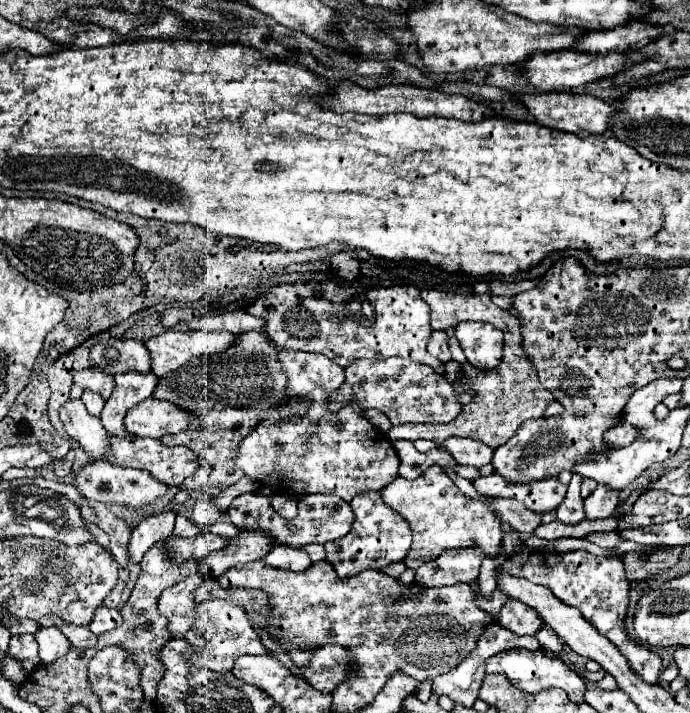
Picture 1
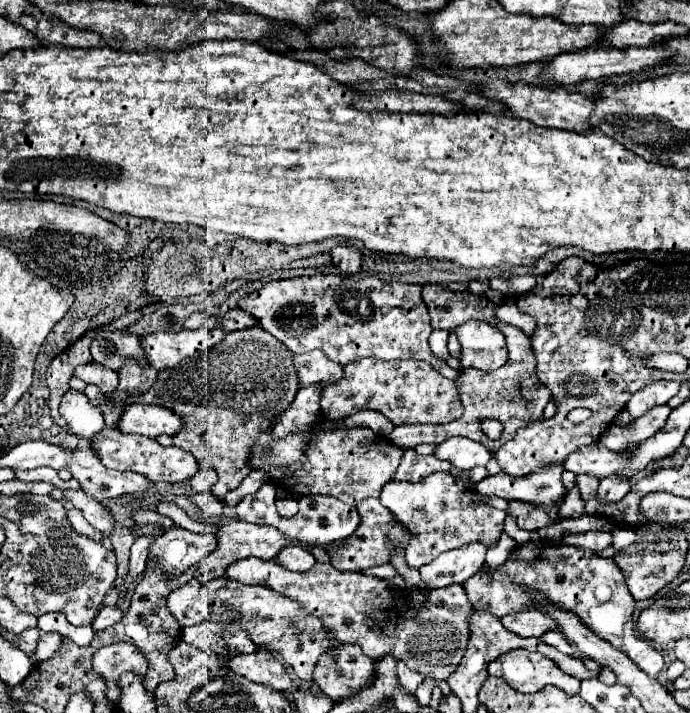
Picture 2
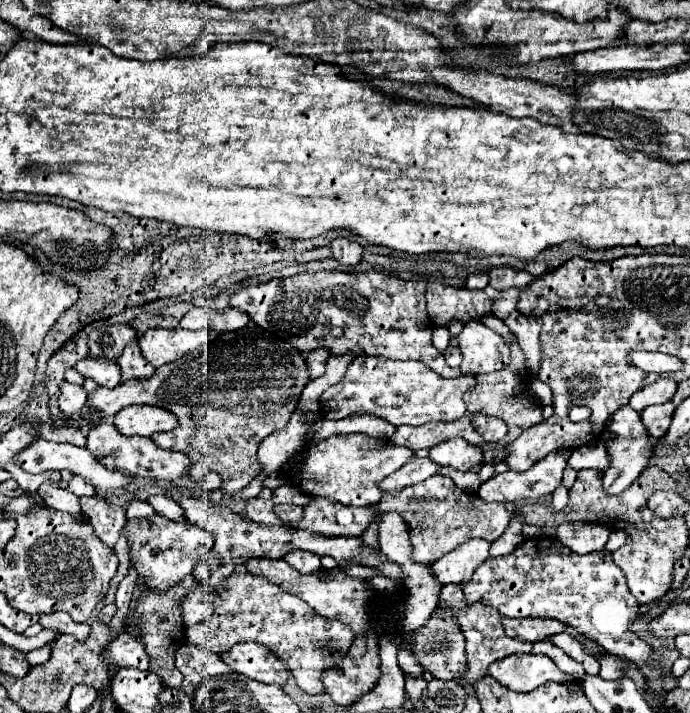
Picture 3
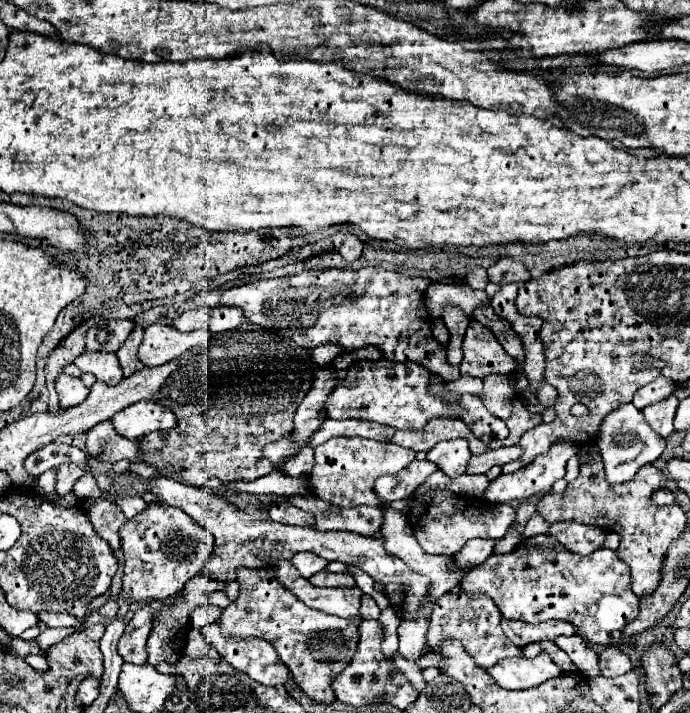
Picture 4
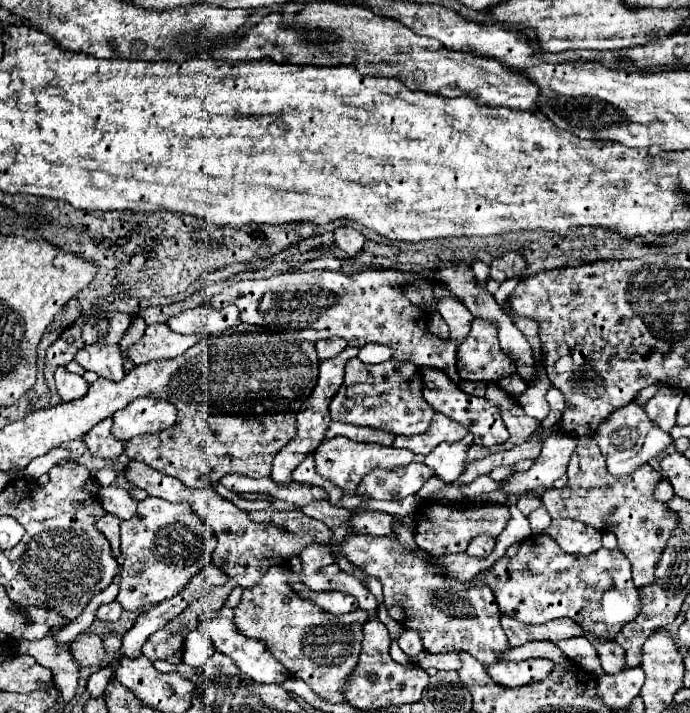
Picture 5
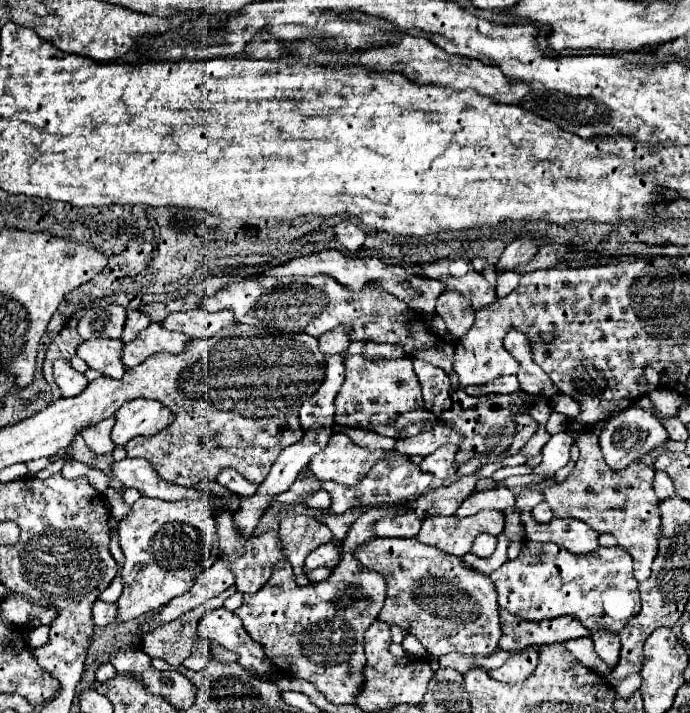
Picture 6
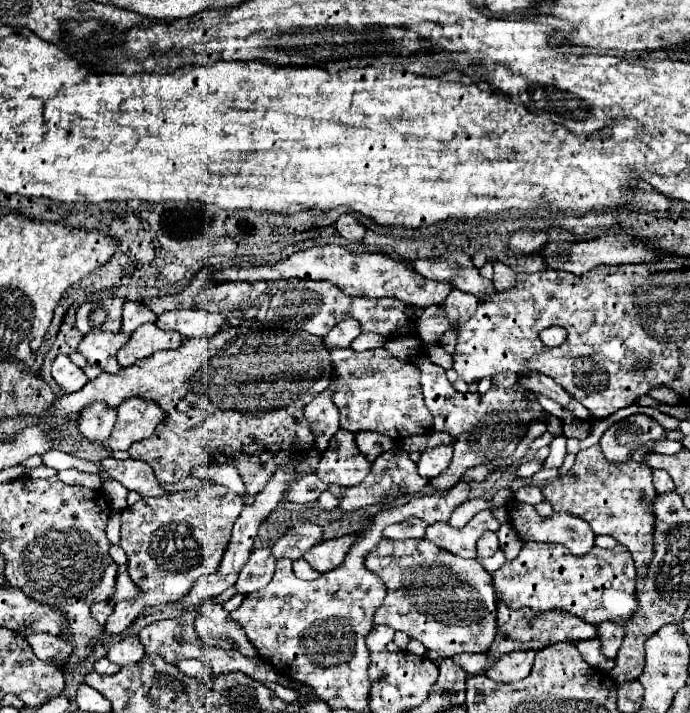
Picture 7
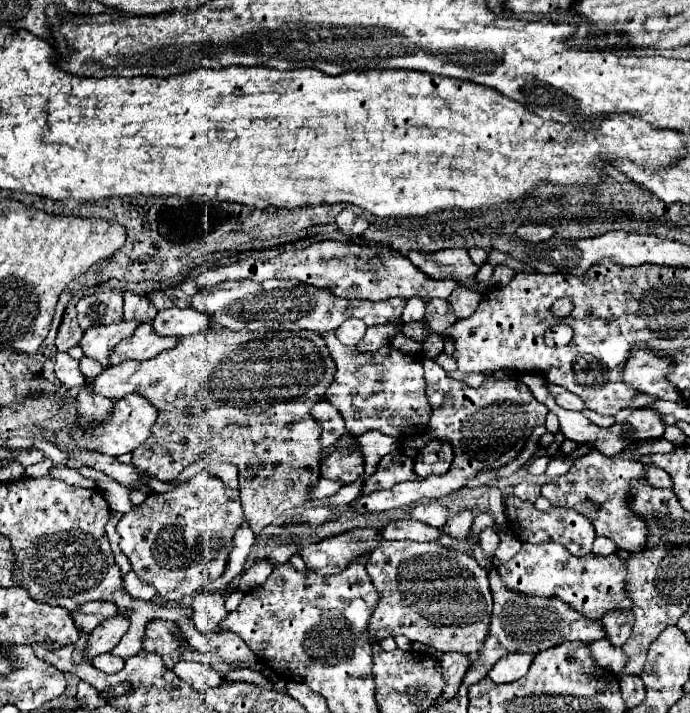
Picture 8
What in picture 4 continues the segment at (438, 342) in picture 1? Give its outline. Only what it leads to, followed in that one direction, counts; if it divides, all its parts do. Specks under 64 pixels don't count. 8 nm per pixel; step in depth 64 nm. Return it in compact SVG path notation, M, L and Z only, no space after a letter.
M436 318L432 322L432 336L436 336L436 340L440 340L440 344L448 344L448 328L444 326L442 318Z

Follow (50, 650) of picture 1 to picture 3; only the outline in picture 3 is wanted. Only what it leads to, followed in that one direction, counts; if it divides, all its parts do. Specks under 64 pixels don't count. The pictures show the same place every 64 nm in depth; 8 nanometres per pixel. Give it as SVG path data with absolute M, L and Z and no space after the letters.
M46 644L46 646L40 648L40 650L28 652L28 654L26 654L28 664L44 664L44 662L50 658L50 650L52 650L52 644Z

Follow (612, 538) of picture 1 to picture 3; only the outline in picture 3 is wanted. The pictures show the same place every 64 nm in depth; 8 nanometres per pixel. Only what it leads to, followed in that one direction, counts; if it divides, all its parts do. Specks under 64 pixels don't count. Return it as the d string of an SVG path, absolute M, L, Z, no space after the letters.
M560 524L556 528L556 538L566 548L578 554L590 554L604 548L608 536L610 536L610 530L600 524L584 524L584 526Z

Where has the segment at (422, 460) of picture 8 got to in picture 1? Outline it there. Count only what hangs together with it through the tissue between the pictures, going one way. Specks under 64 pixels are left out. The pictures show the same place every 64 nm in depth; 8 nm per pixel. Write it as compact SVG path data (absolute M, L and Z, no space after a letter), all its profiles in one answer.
M448 438L442 442L442 450L450 452L456 464L476 466L476 468L490 464L494 454L494 450L488 448L486 444L478 440L468 440L468 438Z

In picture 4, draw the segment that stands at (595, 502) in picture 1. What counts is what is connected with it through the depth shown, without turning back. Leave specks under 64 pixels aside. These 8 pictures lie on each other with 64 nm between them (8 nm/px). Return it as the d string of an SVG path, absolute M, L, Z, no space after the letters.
M624 404L616 408L616 412L610 412L608 418L604 418L604 424L600 426L600 432L598 432L598 448L604 458L608 482L622 484L632 480L642 466L660 458L660 454L666 450L666 438L658 436L650 428L642 410L638 410L634 404Z

